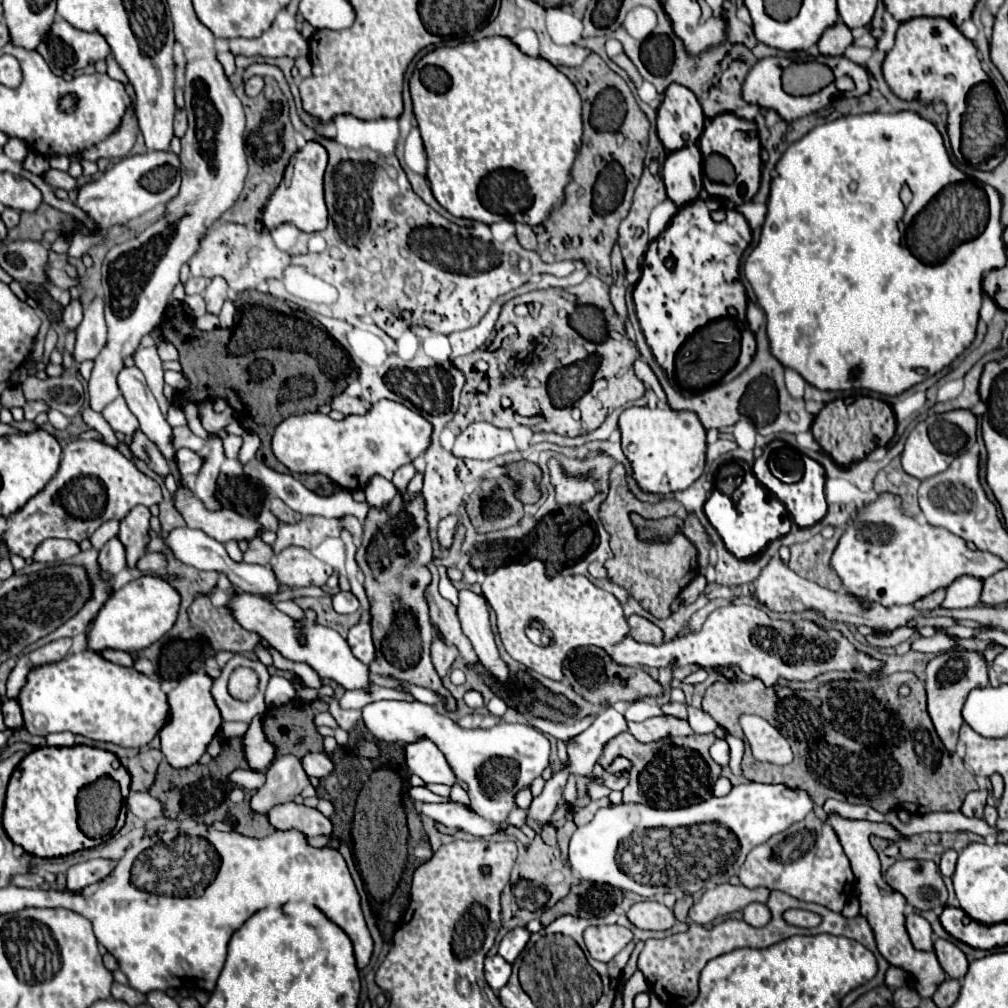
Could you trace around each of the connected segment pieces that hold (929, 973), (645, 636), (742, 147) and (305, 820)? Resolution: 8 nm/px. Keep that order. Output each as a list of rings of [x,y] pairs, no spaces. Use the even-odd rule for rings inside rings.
[[[829,814],[829,824],[833,826],[833,830],[837,832],[841,846],[851,862],[851,870],[855,874],[857,880],[857,890],[859,890],[859,904],[861,904],[861,916],[867,918],[867,922],[871,924],[873,932],[875,932],[875,940],[877,940],[877,948],[881,952],[881,956],[893,964],[899,966],[903,970],[907,970],[913,976],[913,988],[919,992],[921,998],[931,998],[935,994],[935,990],[941,986],[941,982],[947,978],[947,974],[943,972],[935,952],[921,952],[915,950],[913,944],[909,942],[907,930],[905,930],[905,900],[903,896],[899,896],[899,892],[895,892],[881,874],[881,863],[878,859],[873,859],[873,846],[869,844],[869,836],[875,834],[879,838],[885,840],[905,840],[905,836],[893,828],[889,822],[865,822],[865,820],[845,820],[841,816]]]
[[[629,616],[627,618],[631,638],[635,642],[645,642],[645,644],[655,644],[655,624],[641,618],[641,616]]]
[[[729,112],[727,114],[719,114],[713,120],[709,120],[709,124],[707,124],[707,128],[705,128],[705,132],[703,132],[701,140],[699,140],[699,150],[701,150],[703,158],[709,156],[709,154],[725,156],[735,168],[736,180],[733,186],[736,186],[737,190],[741,186],[744,187],[743,194],[732,195],[732,199],[739,202],[739,197],[740,204],[752,200],[759,190],[759,180],[761,180],[761,156],[759,156],[761,154],[761,146],[759,146],[759,136],[757,136],[755,122],[741,120],[741,118],[737,118],[737,116],[729,114]],[[755,162],[757,162],[757,168],[755,168]]]
[[[295,802],[279,804],[267,814],[269,822],[277,830],[299,830],[305,836],[331,836],[331,820],[325,818],[317,808],[299,806]]]

